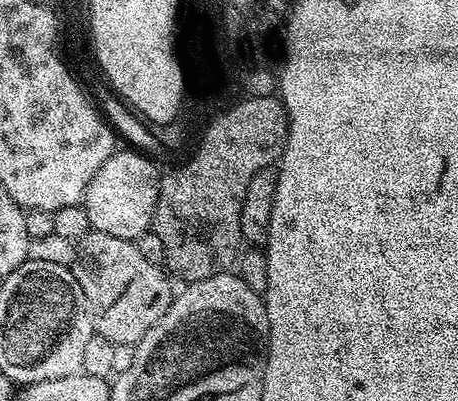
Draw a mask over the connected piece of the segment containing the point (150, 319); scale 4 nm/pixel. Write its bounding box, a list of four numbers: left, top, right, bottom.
[73,230,172,346]

